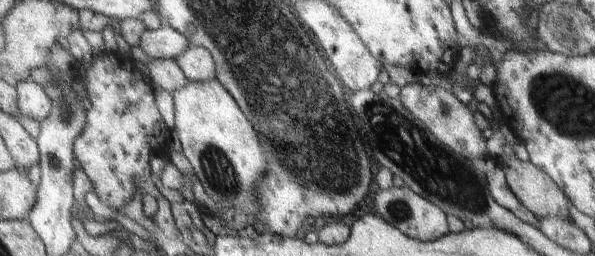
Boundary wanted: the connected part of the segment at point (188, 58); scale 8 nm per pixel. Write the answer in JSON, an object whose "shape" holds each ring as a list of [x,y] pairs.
{"shape":[[[190,44],[177,59],[189,81],[208,81],[217,78],[217,63],[210,50]]]}

